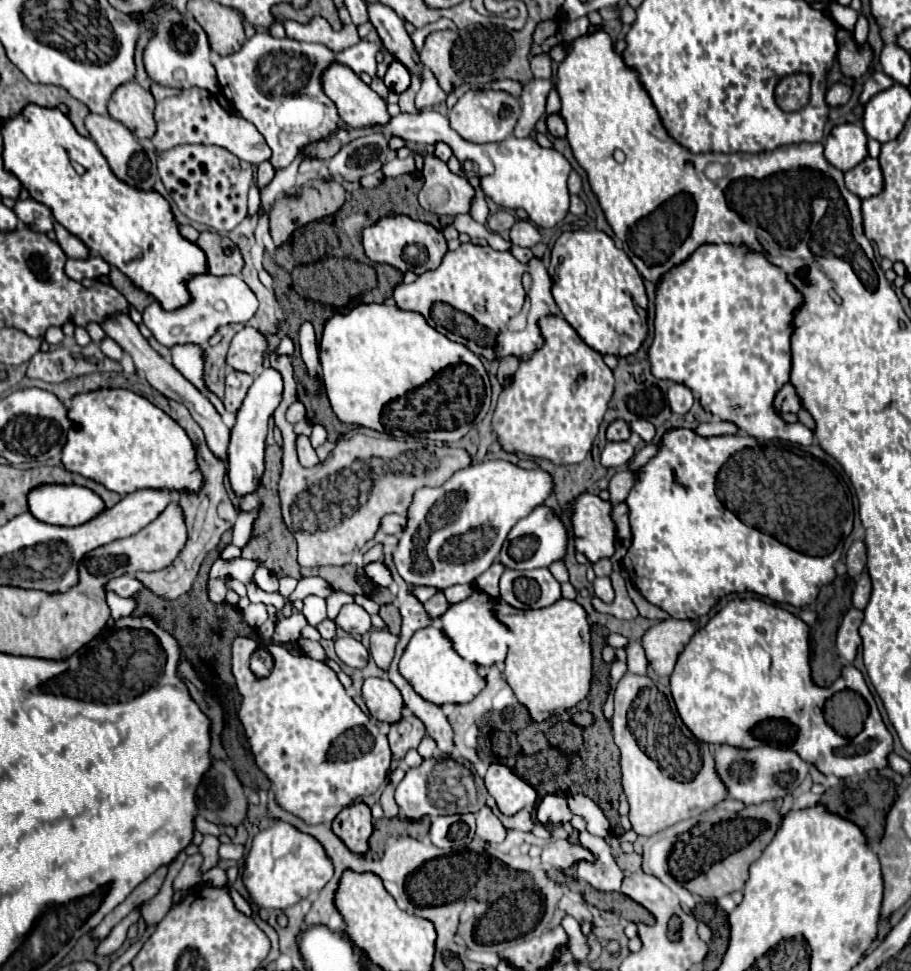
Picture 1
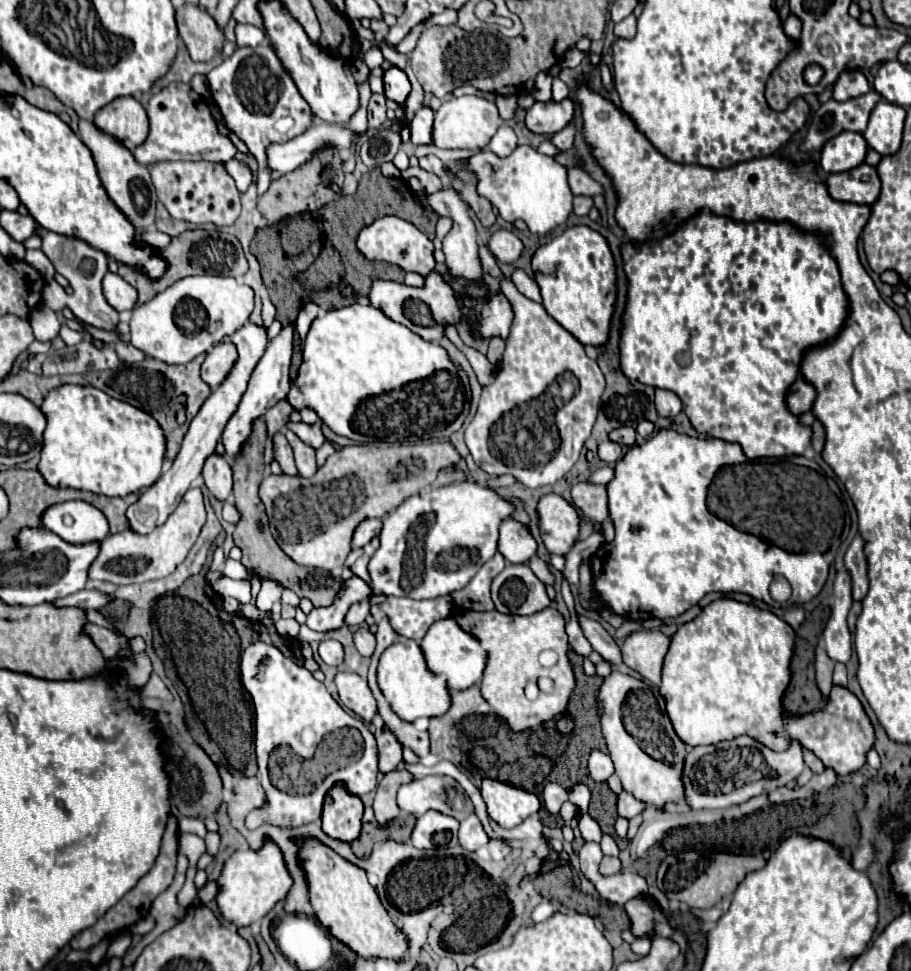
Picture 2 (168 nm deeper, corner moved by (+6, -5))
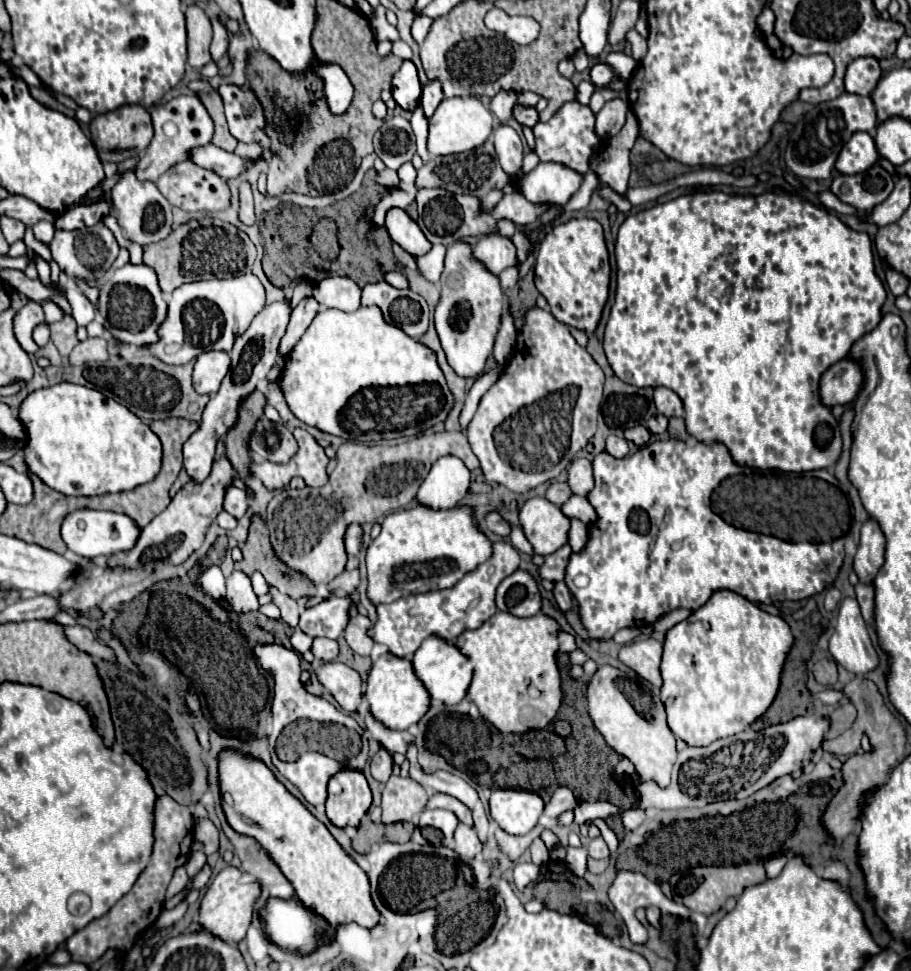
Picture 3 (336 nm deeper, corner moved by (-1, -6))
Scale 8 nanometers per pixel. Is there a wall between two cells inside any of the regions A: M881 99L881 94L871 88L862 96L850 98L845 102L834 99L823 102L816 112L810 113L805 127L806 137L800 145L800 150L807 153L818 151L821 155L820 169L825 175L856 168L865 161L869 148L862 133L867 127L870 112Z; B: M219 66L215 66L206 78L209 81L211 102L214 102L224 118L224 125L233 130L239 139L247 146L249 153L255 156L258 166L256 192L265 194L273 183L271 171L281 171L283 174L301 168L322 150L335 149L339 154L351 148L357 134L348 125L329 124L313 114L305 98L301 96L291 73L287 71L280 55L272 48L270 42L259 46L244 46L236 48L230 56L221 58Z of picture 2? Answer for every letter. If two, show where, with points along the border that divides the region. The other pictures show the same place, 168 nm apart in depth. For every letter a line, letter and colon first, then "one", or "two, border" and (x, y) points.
A: two, border (861, 133), (854, 130), (843, 130), (831, 137), (820, 148), (819, 152)
B: two, border (316, 117), (304, 132), (288, 141), (272, 144), (267, 149), (267, 162), (272, 169)

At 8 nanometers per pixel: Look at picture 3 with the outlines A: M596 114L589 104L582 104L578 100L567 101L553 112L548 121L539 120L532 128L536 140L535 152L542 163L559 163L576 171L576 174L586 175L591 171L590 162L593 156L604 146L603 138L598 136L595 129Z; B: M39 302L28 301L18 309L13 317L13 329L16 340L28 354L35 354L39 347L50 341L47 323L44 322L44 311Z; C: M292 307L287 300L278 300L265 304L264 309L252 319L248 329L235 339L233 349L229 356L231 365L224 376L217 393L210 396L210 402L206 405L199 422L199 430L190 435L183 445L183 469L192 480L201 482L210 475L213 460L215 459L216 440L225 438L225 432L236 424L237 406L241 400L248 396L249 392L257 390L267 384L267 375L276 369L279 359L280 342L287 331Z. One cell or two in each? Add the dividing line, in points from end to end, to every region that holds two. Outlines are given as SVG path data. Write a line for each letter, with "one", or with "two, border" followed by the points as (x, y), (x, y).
A: one
B: two, border (43, 322), (32, 331), (33, 340), (39, 346)
C: one

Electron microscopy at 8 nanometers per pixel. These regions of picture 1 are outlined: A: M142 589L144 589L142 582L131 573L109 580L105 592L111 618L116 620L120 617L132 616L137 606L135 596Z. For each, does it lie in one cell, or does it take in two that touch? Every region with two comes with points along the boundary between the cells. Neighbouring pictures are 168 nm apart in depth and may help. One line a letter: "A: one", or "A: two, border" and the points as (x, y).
A: two, border (106, 592), (112, 591), (123, 597), (134, 597)

